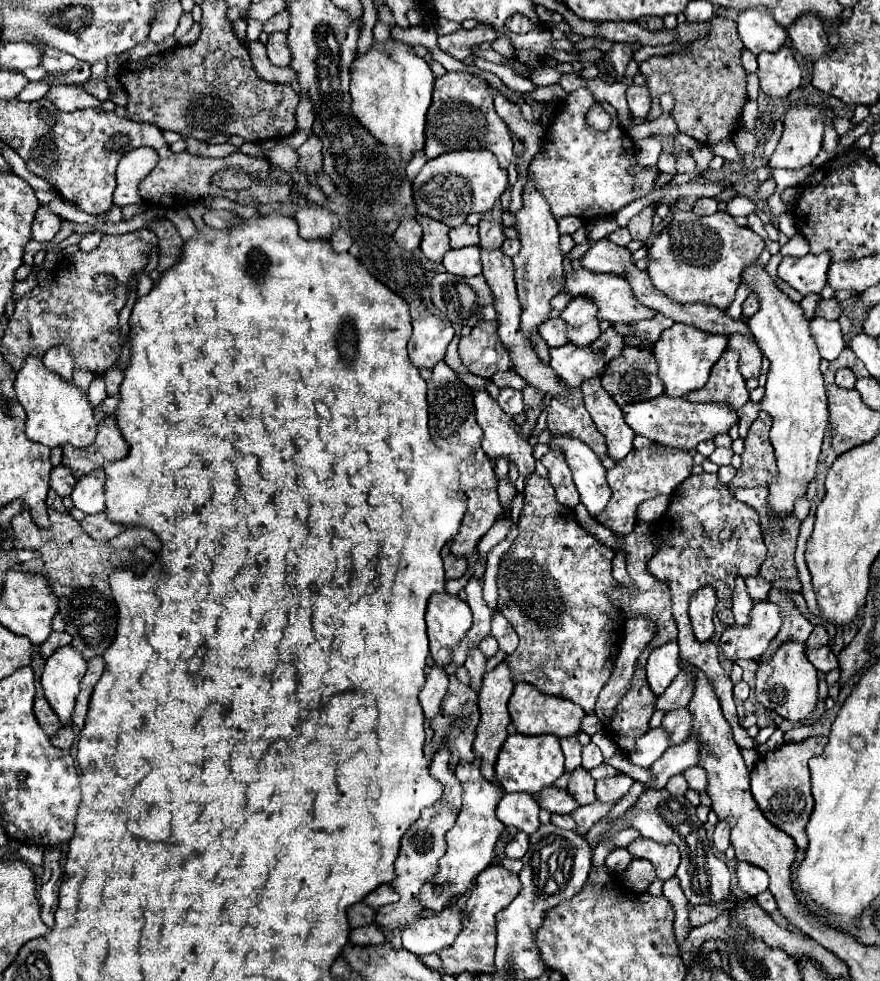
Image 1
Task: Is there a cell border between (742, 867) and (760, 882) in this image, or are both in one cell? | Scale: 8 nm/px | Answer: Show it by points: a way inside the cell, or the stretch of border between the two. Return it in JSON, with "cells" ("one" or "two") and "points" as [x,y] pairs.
{"cells":"one","points":[[752,883]]}

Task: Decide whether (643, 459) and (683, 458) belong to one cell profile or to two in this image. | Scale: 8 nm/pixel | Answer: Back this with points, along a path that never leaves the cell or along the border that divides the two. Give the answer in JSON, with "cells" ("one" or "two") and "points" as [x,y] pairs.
{"cells":"one","points":[[663,463]]}

